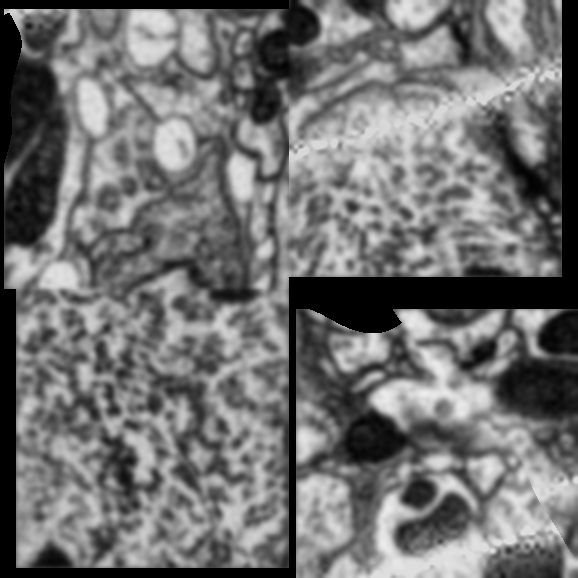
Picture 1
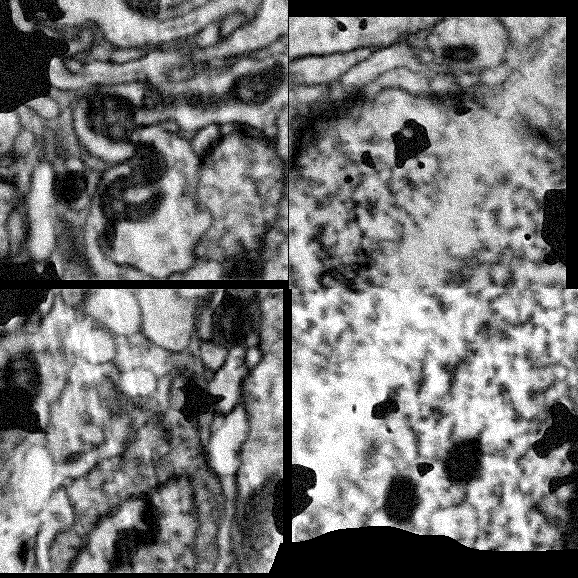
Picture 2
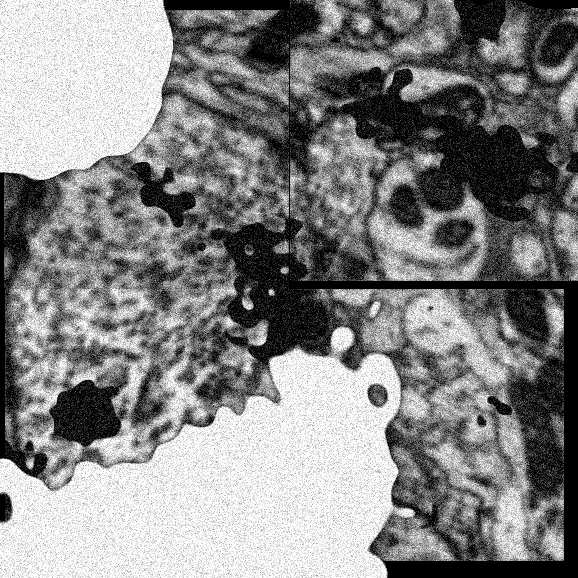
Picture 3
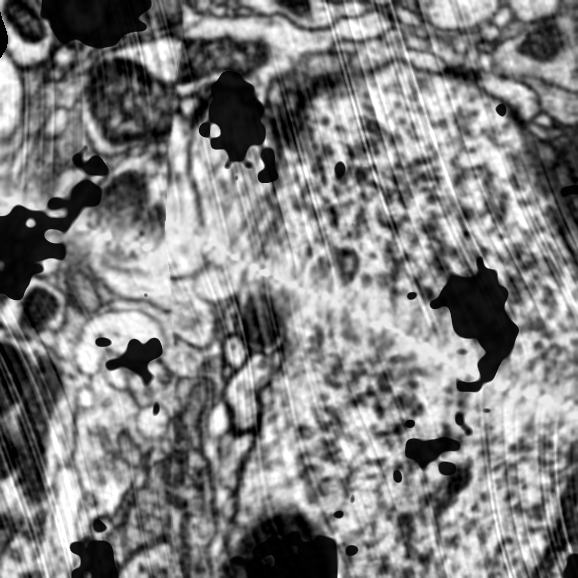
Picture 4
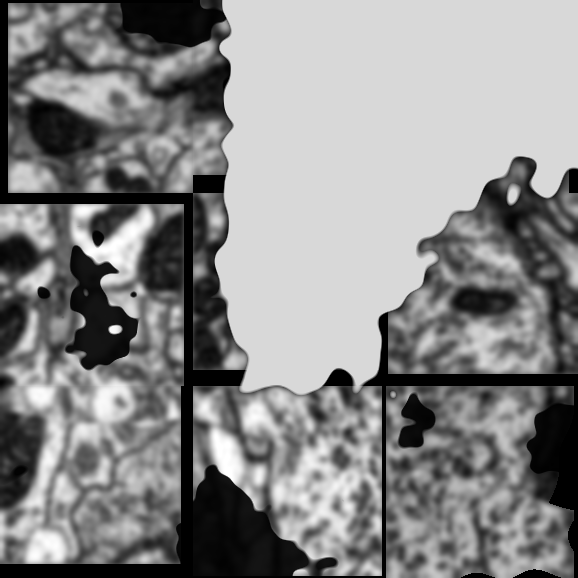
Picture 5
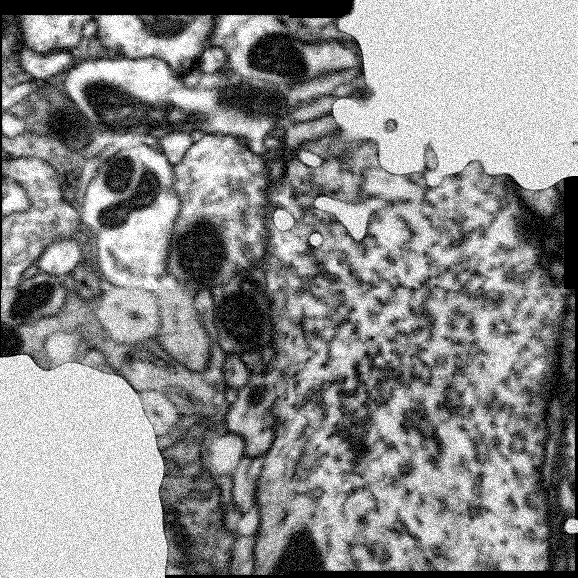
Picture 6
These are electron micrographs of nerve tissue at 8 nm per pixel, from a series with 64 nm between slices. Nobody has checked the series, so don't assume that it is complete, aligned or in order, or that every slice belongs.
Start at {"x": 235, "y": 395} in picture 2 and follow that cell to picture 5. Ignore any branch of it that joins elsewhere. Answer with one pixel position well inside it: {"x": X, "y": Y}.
{"x": 203, "y": 390}

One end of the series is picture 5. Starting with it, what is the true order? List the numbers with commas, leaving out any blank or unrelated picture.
5, 1, 6, 3, 4, 2

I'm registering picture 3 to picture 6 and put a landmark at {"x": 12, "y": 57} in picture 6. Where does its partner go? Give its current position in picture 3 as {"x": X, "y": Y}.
{"x": 546, "y": 76}

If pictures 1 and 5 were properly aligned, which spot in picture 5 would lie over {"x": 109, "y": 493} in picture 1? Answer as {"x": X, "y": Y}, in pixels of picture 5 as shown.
{"x": 369, "y": 498}

